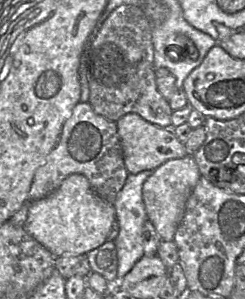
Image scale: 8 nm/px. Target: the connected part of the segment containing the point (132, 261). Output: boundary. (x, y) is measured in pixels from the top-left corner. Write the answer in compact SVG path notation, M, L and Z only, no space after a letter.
M153 171L128 174L125 185L118 193L114 208L119 234L114 240L118 257L117 280L129 273L145 254L143 248L143 225L147 213L143 201L144 182Z

